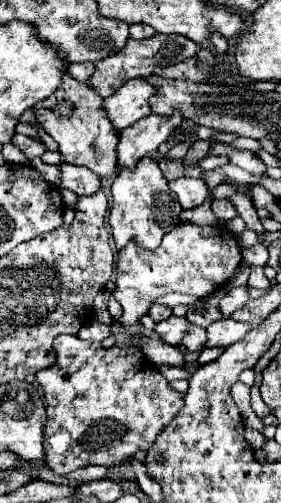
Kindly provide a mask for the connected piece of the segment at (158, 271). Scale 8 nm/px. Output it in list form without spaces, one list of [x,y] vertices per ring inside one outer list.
[[[180,221],[154,251],[130,241],[124,249],[118,251],[116,259],[116,289],[112,295],[122,305],[120,323],[138,323],[142,315],[148,313],[150,305],[166,293],[186,293],[198,299],[214,293],[230,279],[240,261],[240,245],[230,231],[218,231],[214,227],[202,227],[190,221]]]

